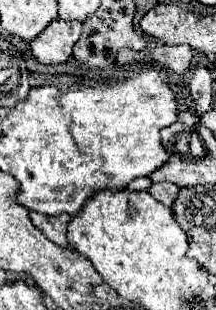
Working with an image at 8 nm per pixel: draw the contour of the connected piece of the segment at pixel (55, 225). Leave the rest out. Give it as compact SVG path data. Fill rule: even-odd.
M29 213L31 221L37 229L41 229L53 243L61 245L61 247L71 247L67 241L67 225L71 221L69 215L59 215L59 217L51 217L51 215L43 215L43 213Z

